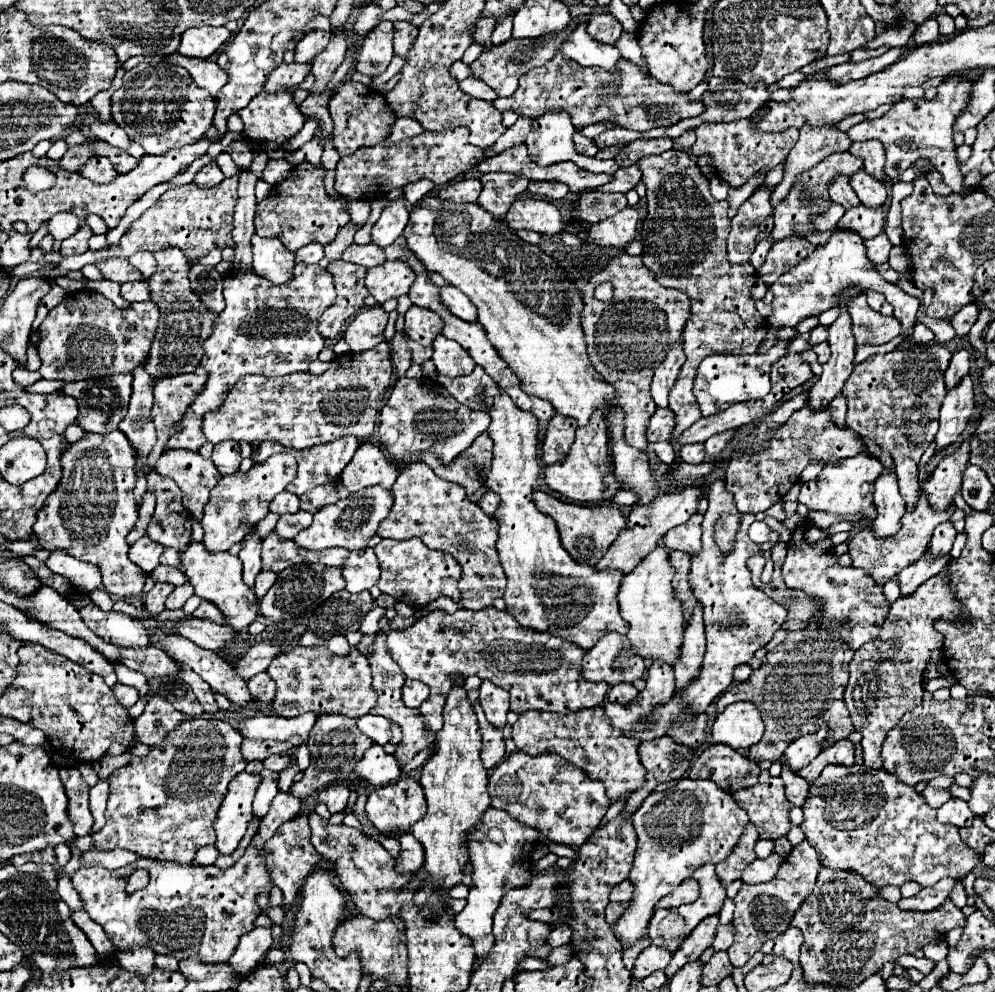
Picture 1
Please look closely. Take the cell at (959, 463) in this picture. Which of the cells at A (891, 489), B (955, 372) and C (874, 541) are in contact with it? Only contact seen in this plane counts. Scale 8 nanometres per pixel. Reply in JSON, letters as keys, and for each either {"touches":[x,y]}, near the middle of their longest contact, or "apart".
{"A":"apart","B":"apart","C":{"touches":[932,505]}}

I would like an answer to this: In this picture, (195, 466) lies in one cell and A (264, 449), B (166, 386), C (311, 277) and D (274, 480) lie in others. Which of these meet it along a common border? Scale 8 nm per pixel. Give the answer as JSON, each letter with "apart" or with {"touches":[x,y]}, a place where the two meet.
{"A":"apart","B":{"touches":[157,459]},"C":{"touches":[183,449]},"D":{"touches":[208,497]}}

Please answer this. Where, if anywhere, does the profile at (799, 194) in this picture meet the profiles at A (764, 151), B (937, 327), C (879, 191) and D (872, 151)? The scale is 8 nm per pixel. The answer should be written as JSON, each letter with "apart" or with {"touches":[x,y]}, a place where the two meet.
{"A":"apart","B":"apart","C":{"touches":[855,171]},"D":{"touches":[858,156]}}

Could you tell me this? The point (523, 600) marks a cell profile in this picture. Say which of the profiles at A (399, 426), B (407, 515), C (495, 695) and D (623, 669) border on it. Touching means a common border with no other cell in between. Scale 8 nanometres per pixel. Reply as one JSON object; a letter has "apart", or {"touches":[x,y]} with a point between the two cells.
{"A":{"touches":[489,422]},"B":{"touches":[498,555]},"C":"apart","D":{"touches":[605,635]}}

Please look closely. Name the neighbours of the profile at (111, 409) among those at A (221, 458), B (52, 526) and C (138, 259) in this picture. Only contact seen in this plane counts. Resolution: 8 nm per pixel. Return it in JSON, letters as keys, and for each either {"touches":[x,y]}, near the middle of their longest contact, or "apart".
{"A":"apart","B":{"touches":[101,433]},"C":"apart"}

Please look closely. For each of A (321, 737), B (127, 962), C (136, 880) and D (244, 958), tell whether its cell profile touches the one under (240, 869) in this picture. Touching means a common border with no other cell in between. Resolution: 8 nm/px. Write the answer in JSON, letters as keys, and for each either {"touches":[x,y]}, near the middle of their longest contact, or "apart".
{"A":{"touches":[295,795]},"B":{"touches":[139,945]},"C":{"touches":[130,874]},"D":{"touches":[238,943]}}

